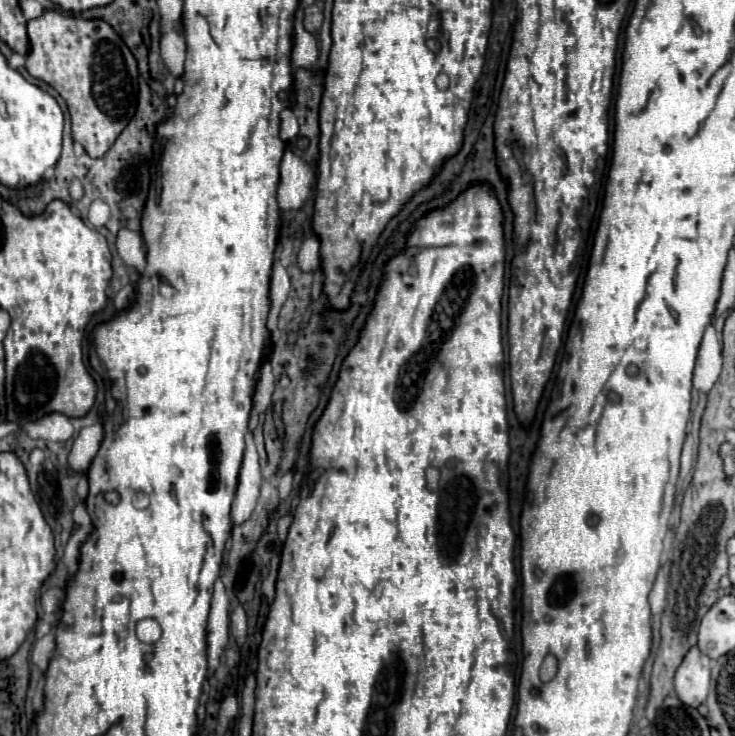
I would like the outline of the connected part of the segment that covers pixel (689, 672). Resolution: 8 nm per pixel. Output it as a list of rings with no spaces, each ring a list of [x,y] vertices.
[[[692,647],[674,677],[674,689],[678,699],[690,707],[700,707],[706,701],[710,685],[710,659]]]

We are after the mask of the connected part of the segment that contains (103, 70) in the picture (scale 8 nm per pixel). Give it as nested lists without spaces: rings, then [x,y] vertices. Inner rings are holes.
[[[44,11],[40,17],[28,21],[30,51],[26,53],[26,69],[32,77],[52,85],[64,99],[72,117],[72,137],[82,143],[90,157],[102,157],[136,109],[138,97],[138,63],[120,35],[102,19],[78,19],[58,11]]]

